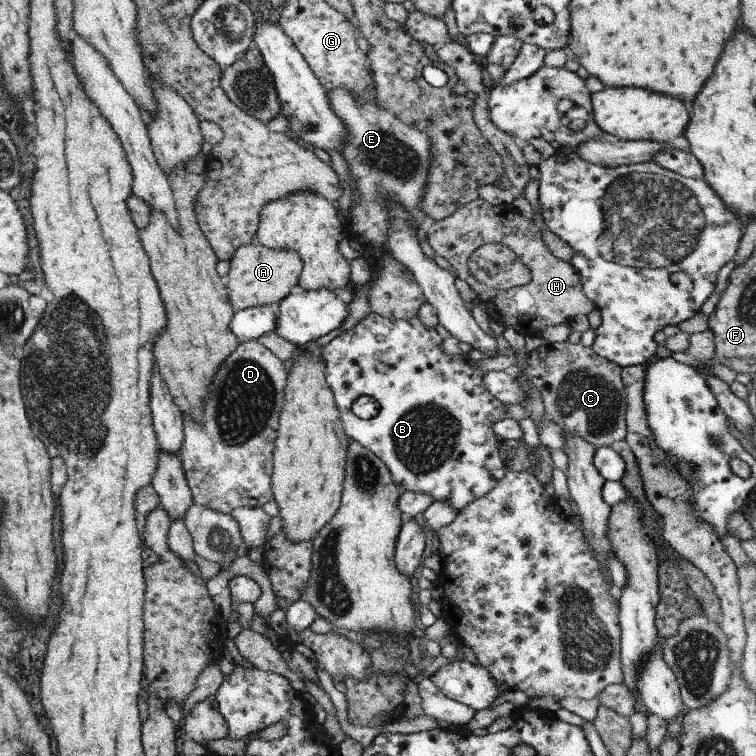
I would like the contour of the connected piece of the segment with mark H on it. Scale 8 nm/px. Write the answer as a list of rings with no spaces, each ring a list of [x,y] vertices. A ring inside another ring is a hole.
[[[482,198],[475,199],[458,208],[448,218],[435,221],[427,232],[427,241],[436,255],[445,258],[456,278],[470,285],[478,298],[488,307],[489,313],[514,328],[524,336],[539,334],[542,328],[570,323],[576,316],[589,315],[594,304],[582,292],[580,276],[571,263],[559,260],[544,244],[541,231],[535,222],[524,218],[513,204],[492,206]],[[490,244],[507,245],[530,270],[531,280],[525,286],[500,290],[486,287],[470,273],[468,262],[478,248]]]

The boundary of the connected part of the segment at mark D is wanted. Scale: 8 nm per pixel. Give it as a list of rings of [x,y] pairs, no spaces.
[[[240,342],[214,376],[209,398],[205,399],[205,422],[194,423],[184,415],[184,443],[178,454],[194,504],[228,515],[235,509],[258,509],[273,500],[273,451],[287,372],[288,365],[262,344]]]

